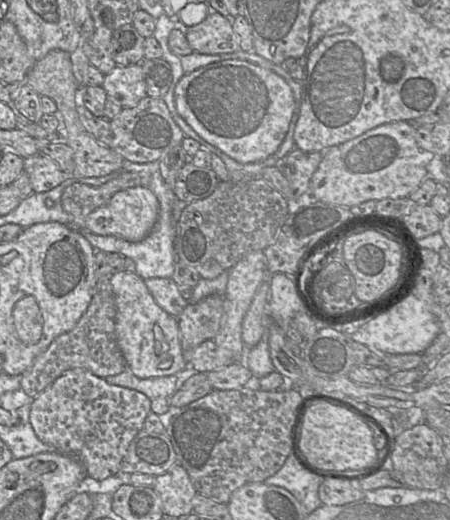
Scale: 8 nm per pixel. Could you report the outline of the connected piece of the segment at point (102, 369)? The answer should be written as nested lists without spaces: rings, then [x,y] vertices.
[[[109,278],[98,279],[91,302],[76,326],[71,331],[58,336],[47,350],[35,359],[32,366],[21,375],[20,386],[28,396],[37,397],[56,378],[71,369],[83,368],[101,378],[114,376],[128,370],[117,343],[116,306]]]

